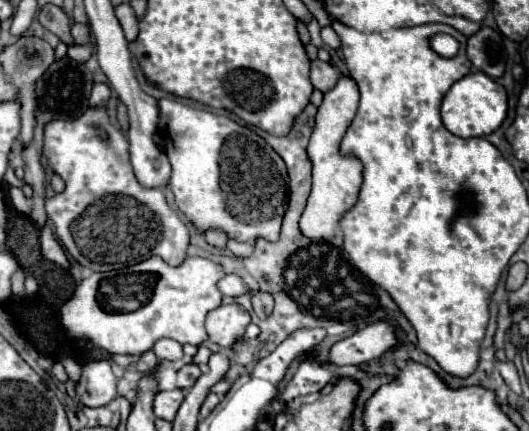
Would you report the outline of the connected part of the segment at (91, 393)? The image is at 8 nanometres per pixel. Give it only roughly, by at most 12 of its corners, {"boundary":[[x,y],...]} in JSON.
{"boundary":[[91,359],[77,381],[81,407],[107,405],[117,395],[109,361]]}

